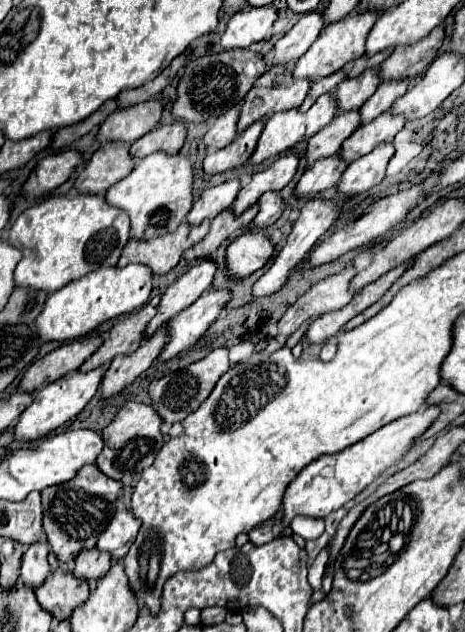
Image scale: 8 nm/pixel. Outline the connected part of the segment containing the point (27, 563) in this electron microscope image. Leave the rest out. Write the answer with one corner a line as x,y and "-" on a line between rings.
42,537
36,545
30,545
26,549
26,553
22,555
22,569
20,569
20,583
36,589
44,583
44,579
50,573
50,565
48,565
48,547
46,547
46,539

